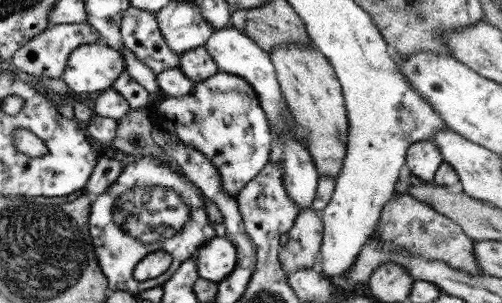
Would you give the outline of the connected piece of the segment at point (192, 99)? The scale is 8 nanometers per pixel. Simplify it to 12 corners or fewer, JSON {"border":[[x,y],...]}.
{"border":[[219,70],[147,109],[237,197],[270,160],[270,122]]}

